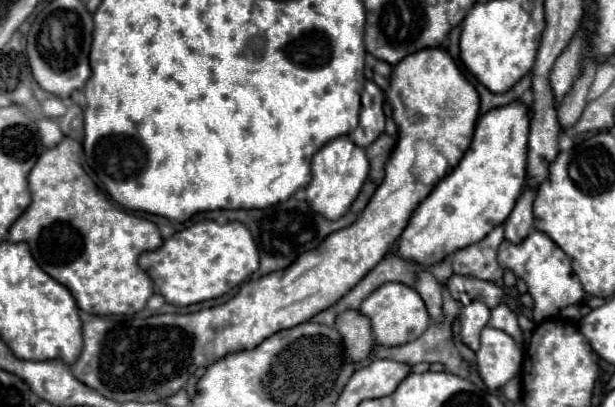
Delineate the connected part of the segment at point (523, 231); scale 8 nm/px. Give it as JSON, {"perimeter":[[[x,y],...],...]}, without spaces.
{"perimeter":[[[525,189],[513,213],[505,221],[505,239],[513,245],[521,243],[533,231],[533,213],[531,213],[533,199],[535,199],[535,191]]]}

